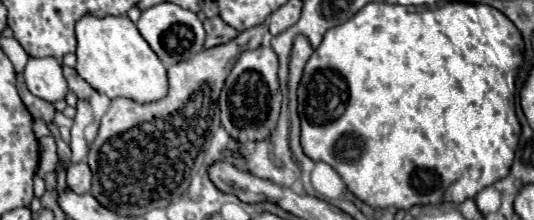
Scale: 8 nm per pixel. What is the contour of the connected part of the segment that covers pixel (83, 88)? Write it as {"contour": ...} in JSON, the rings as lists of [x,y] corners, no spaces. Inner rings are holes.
{"contour":[[[62,63],[62,71],[64,71],[64,77],[68,81],[70,91],[74,91],[78,99],[90,99],[90,95],[92,95],[94,89],[76,73],[76,69],[72,69],[72,67],[68,67],[68,65]]]}

